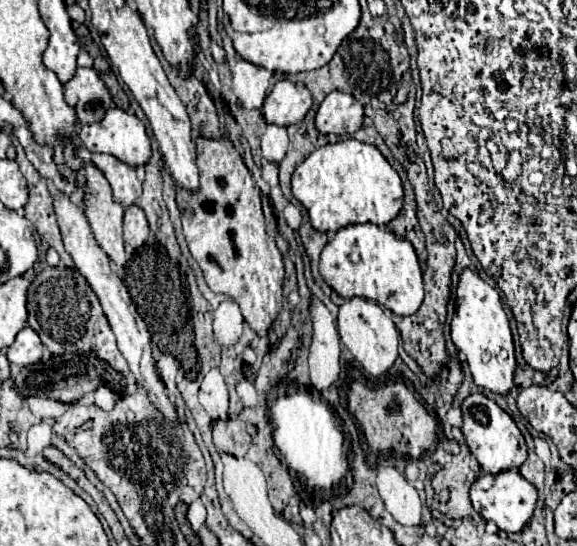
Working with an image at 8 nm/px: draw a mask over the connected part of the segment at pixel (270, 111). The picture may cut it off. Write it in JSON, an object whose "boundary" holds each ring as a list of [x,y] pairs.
{"boundary":[[[280,80],[266,96],[262,112],[268,124],[292,126],[306,116],[310,106],[312,106],[312,94],[308,92],[306,86],[294,84],[290,80]]]}

